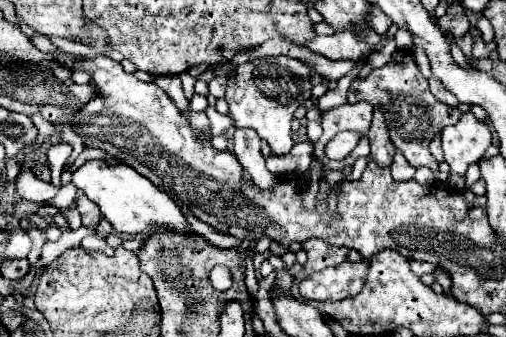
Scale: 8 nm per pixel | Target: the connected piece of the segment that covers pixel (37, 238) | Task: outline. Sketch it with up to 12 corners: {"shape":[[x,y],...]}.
{"shape":[[37,228],[29,229],[32,248],[28,255],[29,261],[39,259],[47,237]]}

